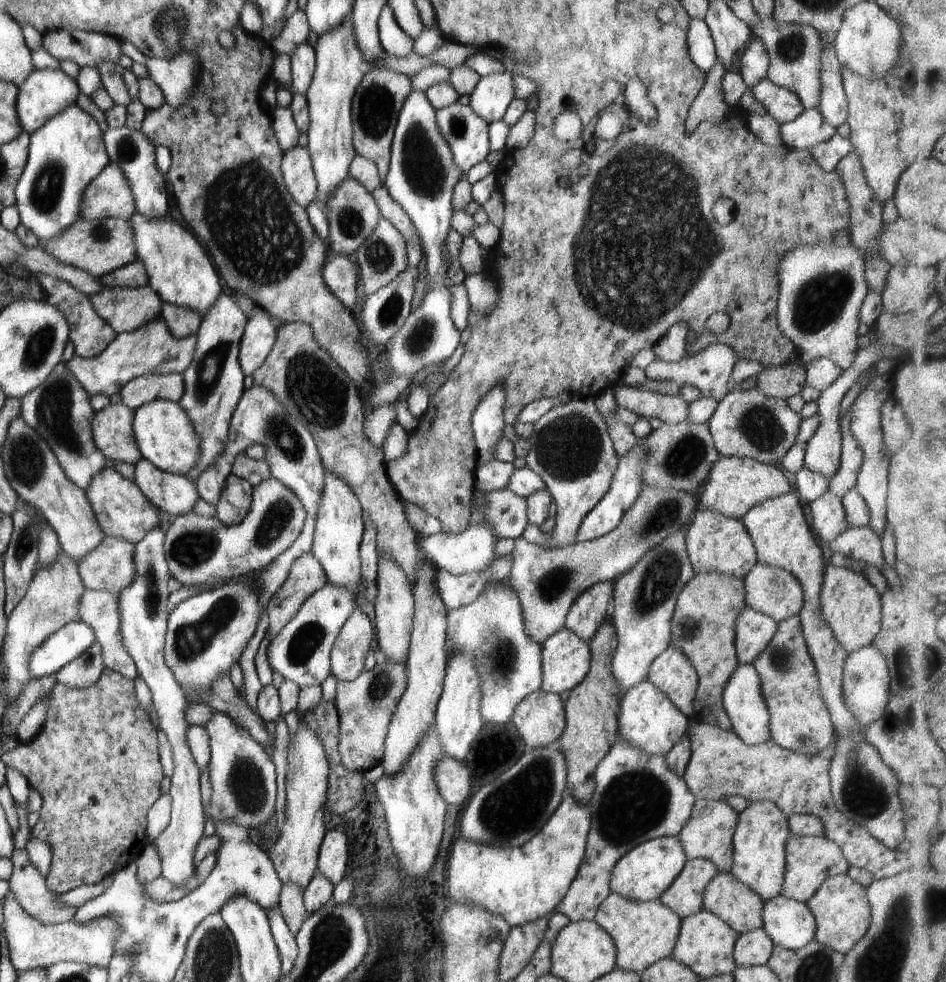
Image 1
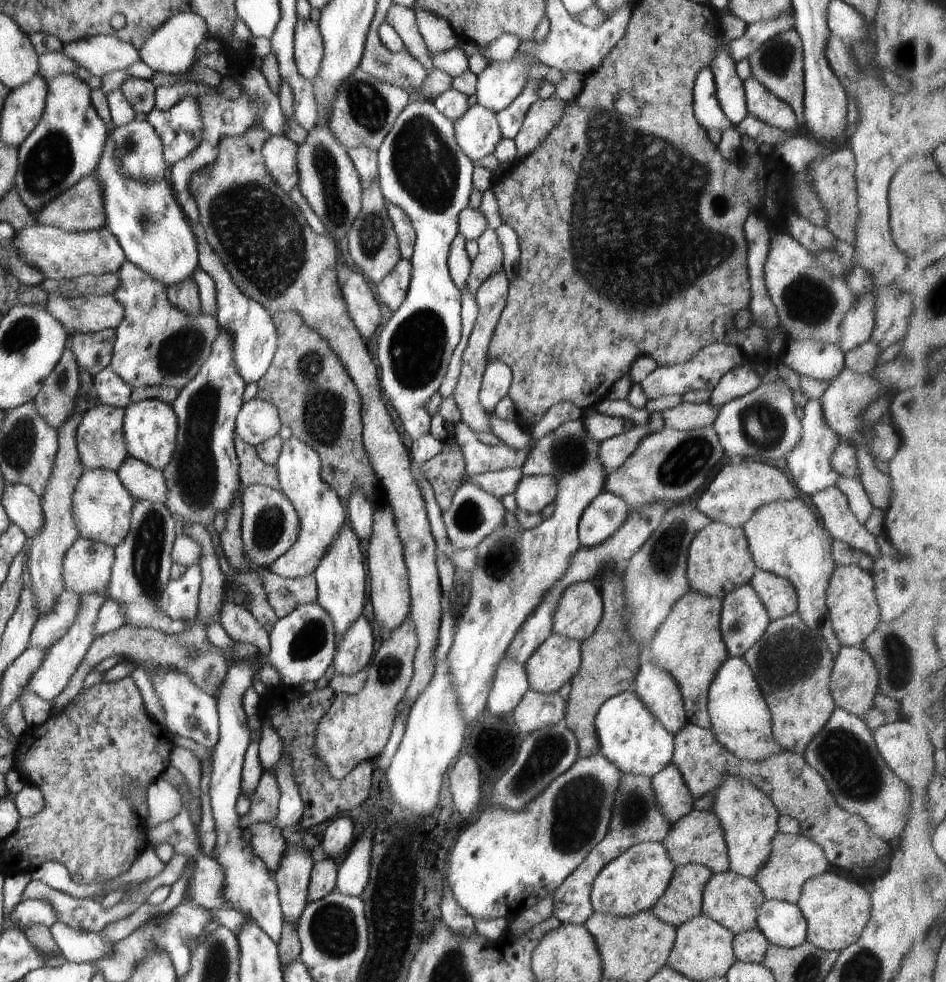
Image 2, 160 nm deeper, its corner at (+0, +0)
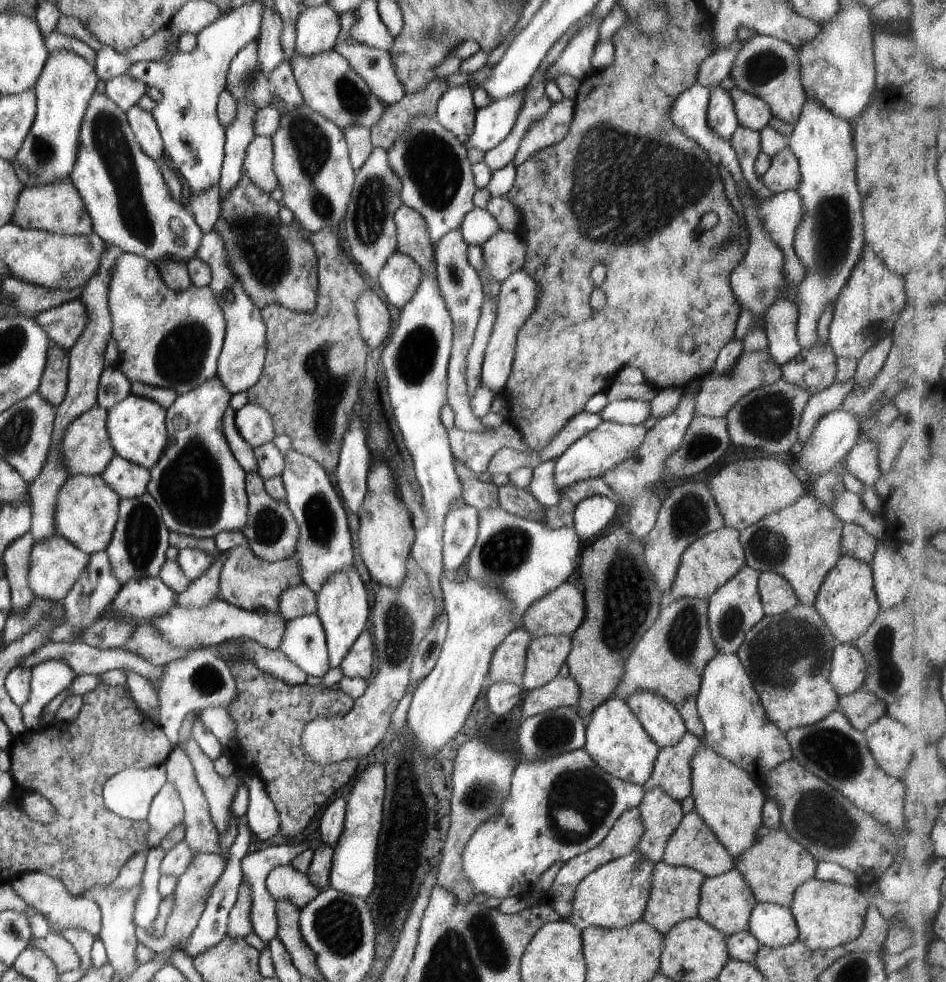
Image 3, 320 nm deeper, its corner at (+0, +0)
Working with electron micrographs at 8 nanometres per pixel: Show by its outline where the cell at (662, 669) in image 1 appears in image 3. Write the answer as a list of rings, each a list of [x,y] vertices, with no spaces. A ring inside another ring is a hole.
[[[636,691],[627,699],[630,710],[659,748],[674,746],[687,733],[675,706],[652,691]]]

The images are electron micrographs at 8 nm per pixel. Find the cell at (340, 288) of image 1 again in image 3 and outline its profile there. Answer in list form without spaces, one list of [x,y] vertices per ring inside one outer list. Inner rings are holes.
[[[372,290],[364,291],[357,300],[356,314],[359,331],[370,348],[380,348],[387,343],[394,320],[382,300]]]

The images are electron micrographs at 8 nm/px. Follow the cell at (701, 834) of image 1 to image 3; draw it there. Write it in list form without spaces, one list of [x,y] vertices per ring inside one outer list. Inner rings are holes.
[[[695,813],[685,814],[666,843],[663,861],[673,867],[688,867],[707,877],[715,877],[735,868],[733,856],[719,842],[714,831]]]

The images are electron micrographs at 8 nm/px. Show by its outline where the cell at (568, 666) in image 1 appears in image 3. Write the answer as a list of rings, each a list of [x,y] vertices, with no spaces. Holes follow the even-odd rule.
[[[566,635],[534,637],[525,654],[524,691],[537,689],[558,677],[571,648],[571,637]]]

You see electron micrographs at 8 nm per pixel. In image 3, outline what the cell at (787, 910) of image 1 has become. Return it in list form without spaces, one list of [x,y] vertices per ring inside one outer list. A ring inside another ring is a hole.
[[[756,903],[749,918],[749,930],[760,945],[785,947],[798,938],[798,929],[788,907]]]

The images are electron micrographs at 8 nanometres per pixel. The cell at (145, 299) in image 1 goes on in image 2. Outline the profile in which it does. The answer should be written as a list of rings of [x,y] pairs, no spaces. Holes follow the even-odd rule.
[[[112,295],[50,297],[48,311],[64,327],[68,340],[76,333],[115,329],[123,317],[123,305]]]

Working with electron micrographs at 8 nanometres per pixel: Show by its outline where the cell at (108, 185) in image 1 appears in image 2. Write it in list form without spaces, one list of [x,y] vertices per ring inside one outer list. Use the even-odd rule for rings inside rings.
[[[92,175],[81,178],[65,193],[59,194],[53,201],[47,202],[41,209],[31,214],[38,225],[58,227],[68,232],[86,232],[105,226],[103,195],[99,181]]]

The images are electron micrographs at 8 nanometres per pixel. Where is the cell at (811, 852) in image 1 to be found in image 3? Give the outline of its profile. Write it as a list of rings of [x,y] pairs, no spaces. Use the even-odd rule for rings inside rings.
[[[761,827],[755,832],[755,841],[747,851],[733,857],[735,868],[748,883],[758,903],[772,903],[781,907],[792,904],[796,889],[816,877],[819,862],[784,829]]]

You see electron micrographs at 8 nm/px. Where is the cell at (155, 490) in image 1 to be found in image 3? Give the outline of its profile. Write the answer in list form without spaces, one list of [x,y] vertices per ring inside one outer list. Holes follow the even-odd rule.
[[[116,454],[100,476],[121,499],[144,494],[151,477],[147,468],[128,462]]]

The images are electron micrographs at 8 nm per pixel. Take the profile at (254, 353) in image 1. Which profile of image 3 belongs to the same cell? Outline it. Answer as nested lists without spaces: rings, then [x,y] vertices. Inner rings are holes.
[[[216,229],[203,234],[197,257],[203,260],[211,270],[209,287],[216,295],[218,306],[224,313],[226,334],[218,359],[216,377],[224,388],[232,394],[251,389],[262,374],[266,354],[266,325],[261,310],[246,294],[241,282],[229,267],[222,237]]]

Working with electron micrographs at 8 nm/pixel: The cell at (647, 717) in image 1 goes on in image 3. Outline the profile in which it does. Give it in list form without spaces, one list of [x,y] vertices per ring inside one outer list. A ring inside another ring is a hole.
[[[610,698],[593,710],[592,718],[585,727],[583,749],[608,774],[641,787],[649,780],[660,750],[646,734],[626,700]]]

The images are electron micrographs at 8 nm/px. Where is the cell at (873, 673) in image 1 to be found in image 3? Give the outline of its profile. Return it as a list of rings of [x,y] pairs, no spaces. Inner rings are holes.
[[[836,645],[829,672],[830,686],[839,697],[862,688],[867,673],[867,662],[862,653],[850,645]]]

